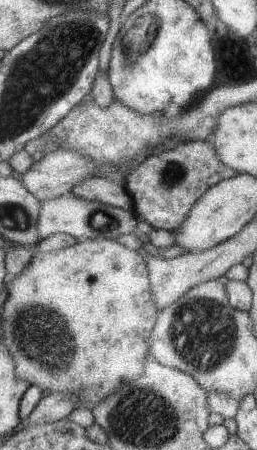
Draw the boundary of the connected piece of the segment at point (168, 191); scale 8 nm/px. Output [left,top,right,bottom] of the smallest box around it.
[126,138,240,234]

